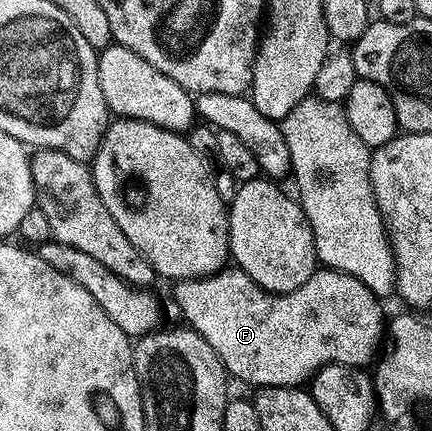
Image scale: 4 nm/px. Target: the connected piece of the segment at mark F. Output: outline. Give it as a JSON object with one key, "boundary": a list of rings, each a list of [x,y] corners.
{"boundary":[[[226,268],[206,278],[182,278],[174,281],[172,286],[173,302],[181,309],[188,329],[199,332],[199,336],[215,348],[215,356],[219,356],[225,365],[225,373],[230,379],[238,378],[252,388],[301,386],[312,379],[320,366],[332,362],[368,367],[374,361],[387,330],[387,314],[377,303],[380,302],[378,295],[373,294],[363,280],[355,280],[355,276],[347,276],[338,270],[318,269],[307,284],[286,294],[264,290],[247,276],[247,272],[236,268]]]}

